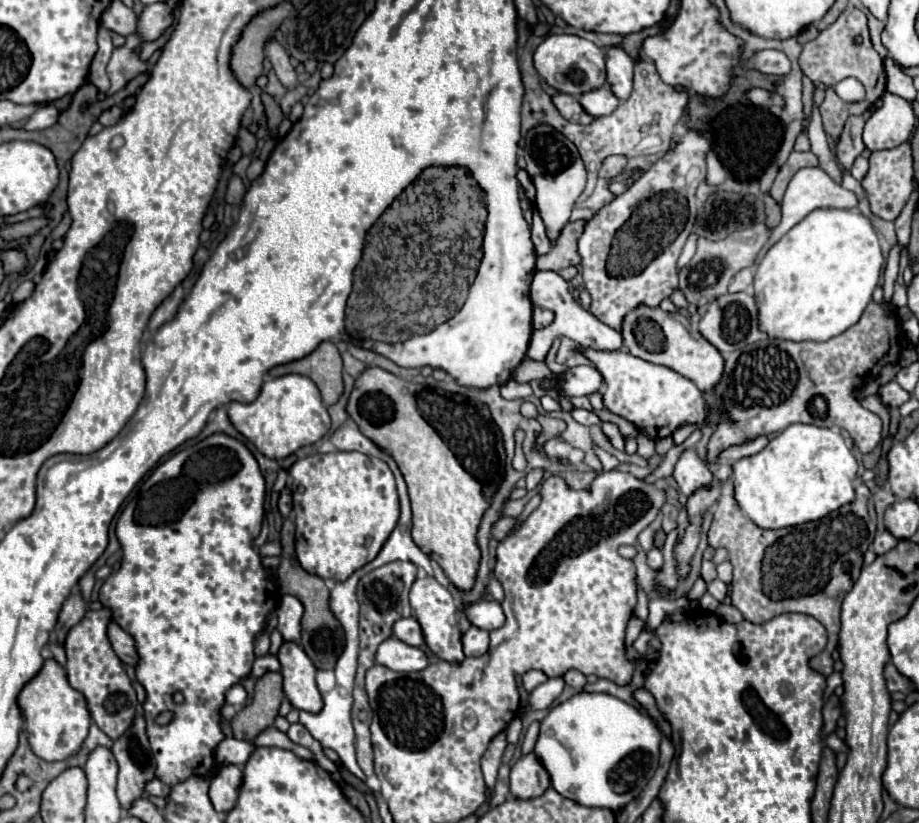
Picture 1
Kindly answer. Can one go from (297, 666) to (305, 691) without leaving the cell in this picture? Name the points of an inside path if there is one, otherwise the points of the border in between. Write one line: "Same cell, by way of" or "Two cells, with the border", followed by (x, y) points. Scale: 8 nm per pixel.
Same cell, by way of (301, 686)

